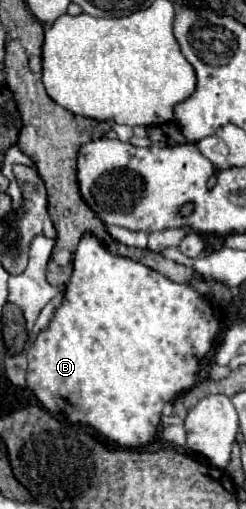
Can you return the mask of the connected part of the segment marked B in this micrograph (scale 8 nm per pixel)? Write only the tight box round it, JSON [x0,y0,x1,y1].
[26,236,221,448]

